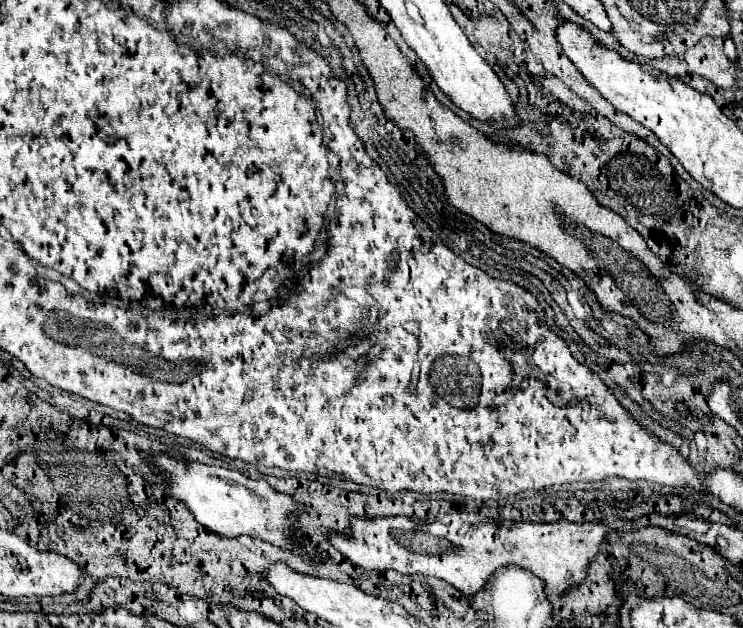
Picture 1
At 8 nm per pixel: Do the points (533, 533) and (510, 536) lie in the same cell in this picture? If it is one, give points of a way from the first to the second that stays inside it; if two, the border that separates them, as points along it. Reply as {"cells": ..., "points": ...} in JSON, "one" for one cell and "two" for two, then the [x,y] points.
{"cells":"one","points":[[521,534]]}

